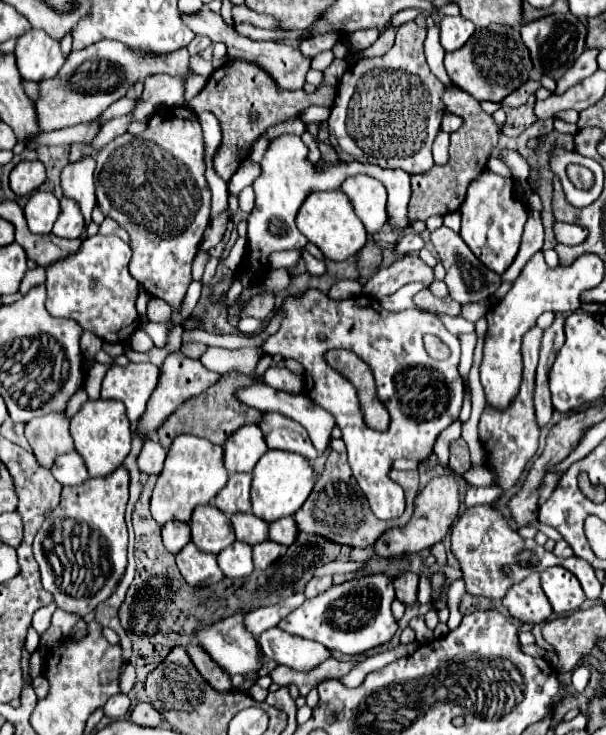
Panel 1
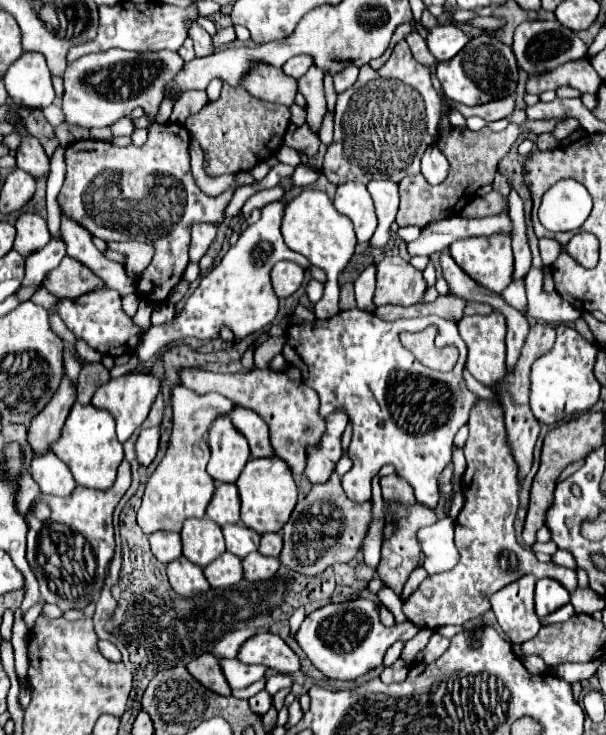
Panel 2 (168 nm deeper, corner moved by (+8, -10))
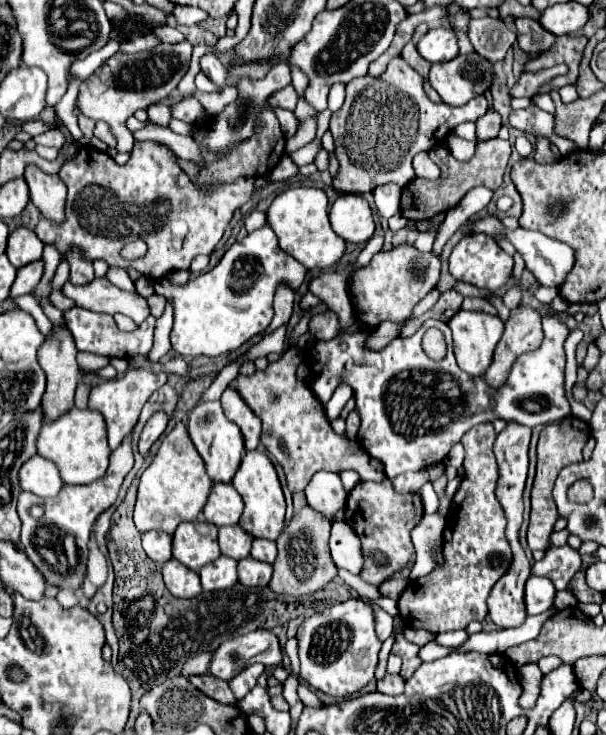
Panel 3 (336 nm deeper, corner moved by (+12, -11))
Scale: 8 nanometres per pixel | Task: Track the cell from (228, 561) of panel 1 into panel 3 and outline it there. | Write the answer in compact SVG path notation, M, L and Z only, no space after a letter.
M220 556L218 560L206 564L200 572L204 590L224 590L236 584L236 560Z

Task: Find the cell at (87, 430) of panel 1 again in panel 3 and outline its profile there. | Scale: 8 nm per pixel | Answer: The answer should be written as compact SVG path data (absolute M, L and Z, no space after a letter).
M72 408L56 422L42 426L36 446L40 456L52 460L58 466L64 484L92 484L92 480L100 480L106 474L110 448L106 440L106 424L100 412Z

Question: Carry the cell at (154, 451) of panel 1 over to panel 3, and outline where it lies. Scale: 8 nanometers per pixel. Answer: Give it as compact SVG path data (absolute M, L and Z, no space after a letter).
M156 412L144 426L142 434L140 434L140 440L138 440L138 450L142 456L148 454L150 446L162 436L162 432L166 430L166 424L168 424L168 416L164 412Z

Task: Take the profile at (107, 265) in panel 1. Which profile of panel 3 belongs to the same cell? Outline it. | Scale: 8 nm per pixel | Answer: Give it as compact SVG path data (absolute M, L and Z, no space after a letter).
M74 306L74 308L66 310L64 320L66 320L66 328L72 332L72 336L76 340L78 350L88 350L88 352L102 354L102 356L108 356L108 358L112 358L112 356L132 358L136 354L148 354L150 348L152 348L152 336L154 336L154 324L156 324L156 318L152 314L134 332L122 332L122 330L118 330L112 316L98 314L98 312L88 312L80 306L78 308Z

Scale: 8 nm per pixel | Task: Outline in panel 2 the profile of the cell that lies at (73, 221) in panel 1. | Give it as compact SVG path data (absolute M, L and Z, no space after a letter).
M52 239L48 243L48 247L44 247L44 251L38 251L36 255L28 255L26 259L26 277L22 281L22 287L28 285L40 285L42 279L60 265L60 261L66 255L66 247L64 241L60 239Z

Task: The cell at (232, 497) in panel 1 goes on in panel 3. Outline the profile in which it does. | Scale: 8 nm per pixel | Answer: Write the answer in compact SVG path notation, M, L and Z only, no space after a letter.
M214 484L208 502L204 506L204 518L206 522L216 524L218 528L230 526L238 524L242 510L244 510L242 498L232 484Z

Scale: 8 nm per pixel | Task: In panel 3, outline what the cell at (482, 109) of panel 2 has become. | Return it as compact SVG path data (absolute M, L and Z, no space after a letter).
M486 110L484 116L480 116L480 120L476 120L476 136L478 140L490 140L498 136L500 130L500 114L496 110Z

